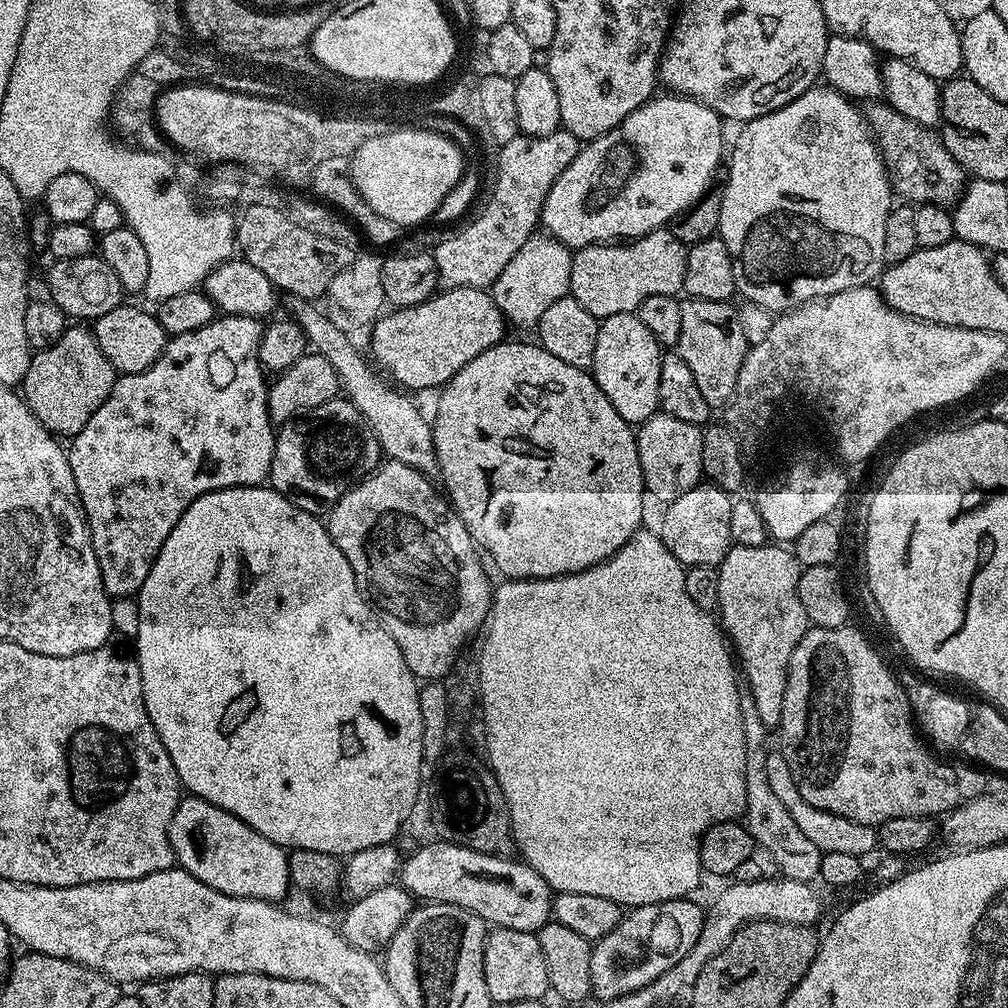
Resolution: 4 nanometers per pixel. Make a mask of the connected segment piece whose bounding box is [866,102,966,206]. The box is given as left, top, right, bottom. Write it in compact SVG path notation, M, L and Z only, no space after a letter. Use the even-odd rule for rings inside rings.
M872 102L867 105L866 119L869 129L884 158L892 187L904 195L913 205L957 203L966 187L964 167L946 150L943 139L933 129L918 122L910 122L887 102Z

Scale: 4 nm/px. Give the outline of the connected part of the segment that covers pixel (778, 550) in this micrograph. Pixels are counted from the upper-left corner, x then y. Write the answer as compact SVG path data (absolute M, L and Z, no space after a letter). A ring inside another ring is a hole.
M776 542L762 546L737 544L728 549L723 562L718 566L717 572L720 573L716 576L716 600L720 603L719 623L734 649L739 671L744 672L747 681L750 682L759 717L769 730L775 729L782 718L782 698L786 698L786 678L790 658L810 627L806 610L802 610L802 602L798 602L798 578L802 565L797 562L795 555L789 549L787 552L784 548L787 547Z

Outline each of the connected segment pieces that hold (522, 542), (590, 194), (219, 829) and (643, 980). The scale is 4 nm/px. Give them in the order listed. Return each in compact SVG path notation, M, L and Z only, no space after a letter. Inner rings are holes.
M510 340L490 346L490 350L482 350L478 358L470 358L470 362L466 362L466 366L462 366L462 370L458 370L458 374L454 374L454 378L450 378L439 389L440 401L436 404L436 417L433 415L430 420L434 450L440 467L438 480L442 488L444 483L443 491L448 503L452 505L452 511L460 517L472 535L477 549L483 550L486 556L488 551L487 559L496 563L501 577L510 580L545 580L555 576L569 576L609 560L626 541L631 540L635 532L641 531L640 519L644 516L646 489L638 458L636 432L633 425L626 423L622 414L614 410L614 402L606 398L591 371L570 366L562 362L562 358L554 358L554 354L540 347L539 343L519 344L516 340Z
M679 94L664 95L668 96L657 95L643 108L631 112L617 128L581 147L574 162L562 170L550 194L546 194L546 202L540 211L540 224L547 235L573 250L644 236L656 228L665 227L704 199L711 189L708 187L720 159L722 164L726 156L722 117L699 100L690 100Z
M191 794L185 795L174 810L174 818L170 818L168 837L172 843L172 852L176 856L176 864L184 868L198 882L206 882L214 890L227 896L250 898L251 900L283 901L283 896L290 889L288 879L288 852L280 845L270 842L262 834L258 834L246 822L242 822L234 814L206 802Z
M692 898L667 900L631 909L617 928L592 945L591 995L597 996L596 1000L600 1002L622 998L654 982L695 946L702 931L704 913L705 909L699 908Z

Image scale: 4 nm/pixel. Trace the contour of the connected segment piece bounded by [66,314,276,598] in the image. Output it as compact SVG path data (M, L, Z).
M220 314L198 330L172 336L164 346L164 353L145 372L129 372L121 375L113 386L112 393L106 398L106 402L98 406L94 418L90 418L86 426L82 426L77 436L71 437L66 448L66 455L70 462L70 470L74 474L80 507L84 509L84 519L88 521L88 529L92 535L94 554L100 563L102 582L109 597L132 598L139 593L142 582L146 582L146 574L150 574L150 566L154 566L166 538L170 538L170 530L178 526L178 518L186 514L186 510L199 496L204 496L208 492L217 492L223 488L260 486L269 479L276 449L276 432L268 413L269 381L264 380L266 369L260 365L258 355L261 331L262 324L257 317Z

